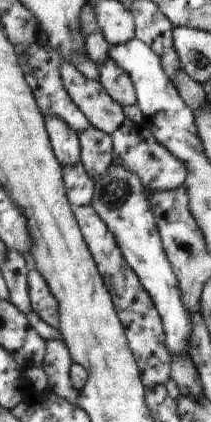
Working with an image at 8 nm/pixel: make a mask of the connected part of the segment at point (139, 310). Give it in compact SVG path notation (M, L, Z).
M91 205L73 208L77 217L80 231L85 244L97 265L97 270L103 279L103 284L112 298L112 303L117 313L117 318L125 331L128 347L135 359L142 385L147 388L155 385L163 385L170 379L171 355L165 349L165 327L161 327L162 319L159 319L157 307L149 295L149 291L143 287L141 279L131 269L129 263L123 258L121 247L114 237L113 231L102 221L97 211Z

